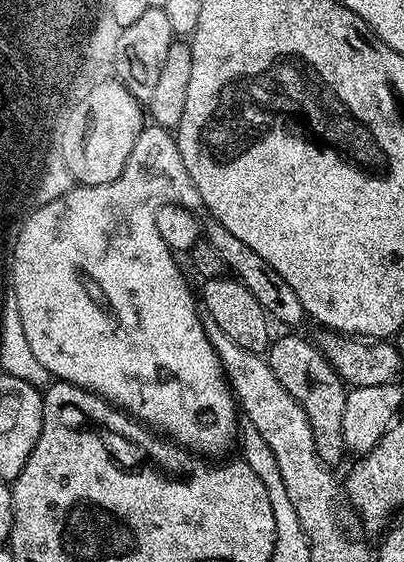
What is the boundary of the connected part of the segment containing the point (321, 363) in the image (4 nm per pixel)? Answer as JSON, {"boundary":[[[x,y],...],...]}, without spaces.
{"boundary":[[[289,333],[272,340],[267,348],[269,368],[279,377],[279,385],[295,397],[311,425],[317,455],[326,465],[337,463],[347,455],[343,441],[343,405],[346,384],[316,346],[313,347],[301,333]]]}

